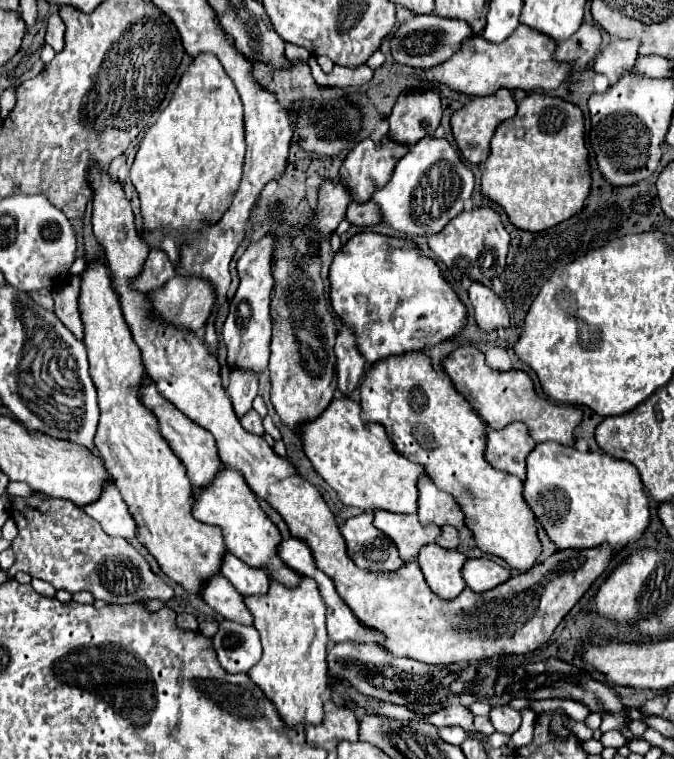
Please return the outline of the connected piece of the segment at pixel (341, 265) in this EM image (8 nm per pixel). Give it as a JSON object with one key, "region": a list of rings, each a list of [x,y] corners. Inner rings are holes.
{"region":[[[359,232],[335,252],[329,268],[329,282],[333,312],[343,322],[343,326],[355,332],[357,348],[369,364],[391,354],[423,350],[429,340],[431,344],[437,344],[451,338],[465,326],[465,306],[441,276],[439,266],[429,256],[425,256],[413,240],[391,238],[375,232]]]}

